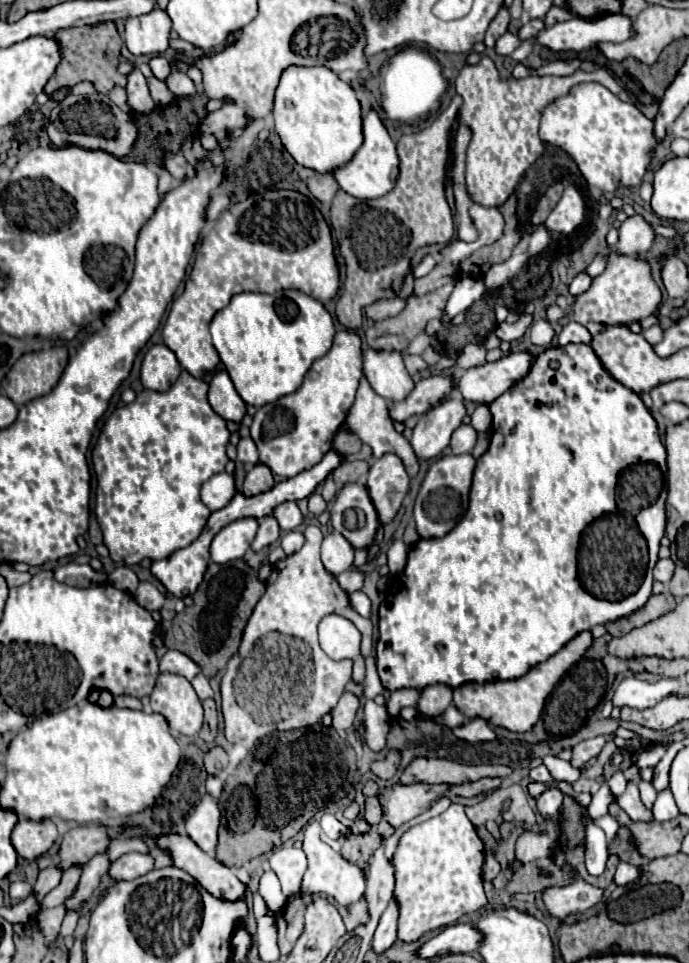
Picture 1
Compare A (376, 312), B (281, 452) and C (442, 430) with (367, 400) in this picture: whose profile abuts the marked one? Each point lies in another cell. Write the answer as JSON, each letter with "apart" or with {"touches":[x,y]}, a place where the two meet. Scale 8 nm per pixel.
{"A":"apart","B":{"touches":[354,398]},"C":{"touches":[412,449]}}

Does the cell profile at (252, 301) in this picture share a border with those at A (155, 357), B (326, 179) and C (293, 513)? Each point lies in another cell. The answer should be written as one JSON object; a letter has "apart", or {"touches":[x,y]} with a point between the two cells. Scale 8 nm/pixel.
{"A":"apart","B":"apart","C":"apart"}

